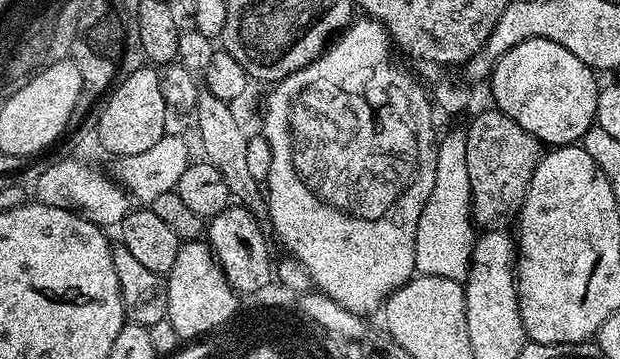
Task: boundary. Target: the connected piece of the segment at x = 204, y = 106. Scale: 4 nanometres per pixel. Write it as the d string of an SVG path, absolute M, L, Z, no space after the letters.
M199 86L192 115L196 117L198 139L204 153L202 157L205 162L219 170L225 185L228 186L231 198L255 217L262 219L267 216L265 194L259 180L252 177L252 173L249 172L245 160L248 135L247 132L244 133L231 110L233 110L231 104L214 97L206 86Z

